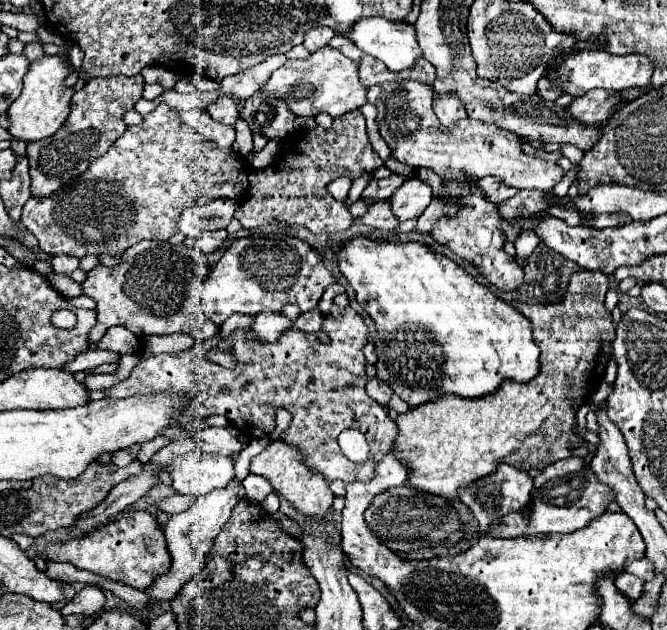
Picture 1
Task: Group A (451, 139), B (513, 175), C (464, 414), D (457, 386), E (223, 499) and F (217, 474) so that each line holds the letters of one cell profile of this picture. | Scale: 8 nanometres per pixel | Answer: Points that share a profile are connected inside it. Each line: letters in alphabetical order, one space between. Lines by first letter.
A B
C
D
E
F

